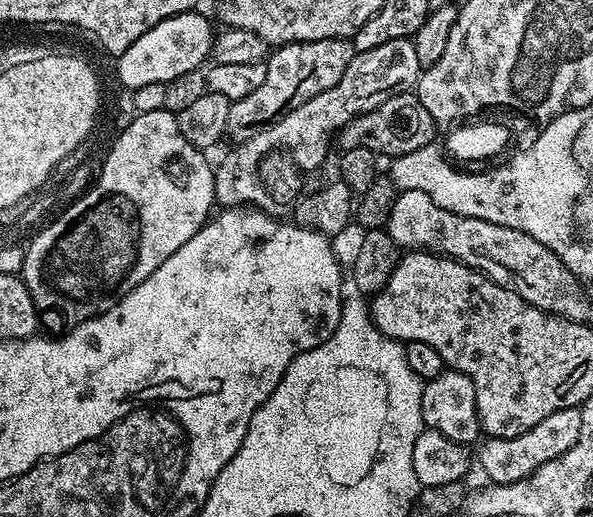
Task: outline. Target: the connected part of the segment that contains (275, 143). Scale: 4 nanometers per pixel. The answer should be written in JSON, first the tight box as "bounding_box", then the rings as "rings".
{"bounding_box":[213,38,422,215],"rings":[[[407,38],[387,40],[387,44],[379,44],[379,48],[354,53],[339,84],[327,88],[327,92],[319,92],[319,96],[307,100],[307,104],[295,108],[295,112],[283,116],[283,120],[279,120],[274,126],[259,132],[259,136],[251,136],[251,140],[234,145],[233,151],[221,163],[216,163],[213,171],[214,199],[225,208],[252,208],[262,210],[264,214],[280,215],[284,206],[292,207],[306,193],[310,185],[308,182],[320,172],[321,165],[329,154],[329,145],[334,145],[335,135],[359,115],[371,112],[371,108],[379,108],[379,104],[391,100],[391,96],[410,93],[421,78],[422,69],[415,44]]]}

